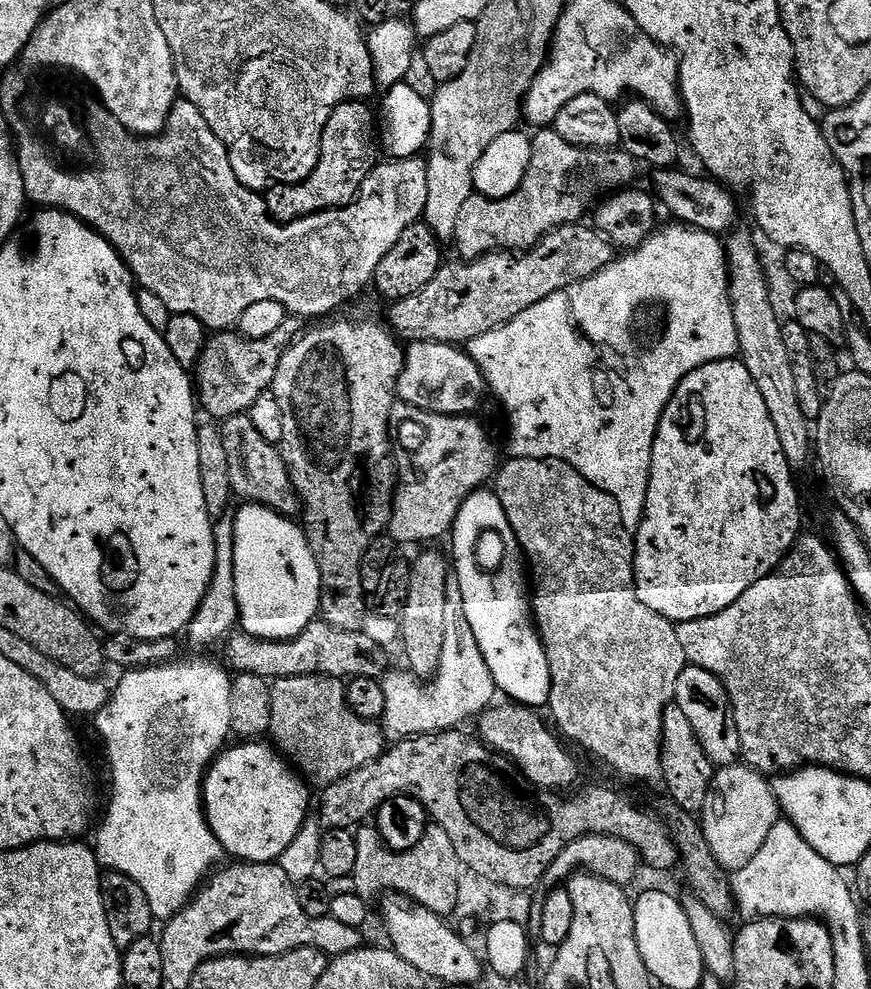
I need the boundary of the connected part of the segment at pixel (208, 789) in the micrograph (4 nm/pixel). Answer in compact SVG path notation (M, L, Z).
M242 742L234 748L225 749L213 761L204 777L204 812L208 824L214 830L225 853L234 855L235 859L243 863L275 863L301 830L310 812L308 811L310 790L307 783L277 749L265 744L264 742Z

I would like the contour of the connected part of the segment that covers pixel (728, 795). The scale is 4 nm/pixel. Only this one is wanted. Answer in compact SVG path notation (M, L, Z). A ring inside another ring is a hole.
M737 762L713 775L712 788L708 791L702 813L704 837L710 850L714 850L714 858L718 858L722 867L731 874L752 863L754 854L762 850L762 842L766 842L781 816L780 803L776 801L771 783L755 768Z

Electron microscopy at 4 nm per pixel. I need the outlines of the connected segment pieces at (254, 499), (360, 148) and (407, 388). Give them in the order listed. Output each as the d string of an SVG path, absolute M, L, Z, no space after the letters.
M246 414L243 416L231 416L229 420L225 420L219 425L219 430L222 434L222 443L226 445L226 459L230 465L230 486L233 493L239 499L241 496L241 501L250 504L261 504L289 518L299 517L302 512L300 499L294 490L288 467L282 458L279 447L266 442L266 438L262 438L262 434L258 434L254 422L250 422L250 418Z
M347 100L338 105L334 114L330 114L330 122L326 122L316 169L301 184L278 184L267 189L268 215L273 220L288 224L303 216L313 216L315 212L343 208L359 197L361 186L378 163L378 116L368 106L363 100Z
M418 341L407 345L404 372L400 375L398 396L409 408L420 408L439 416L472 414L486 396L486 381L480 367L463 347L440 344L438 341Z

